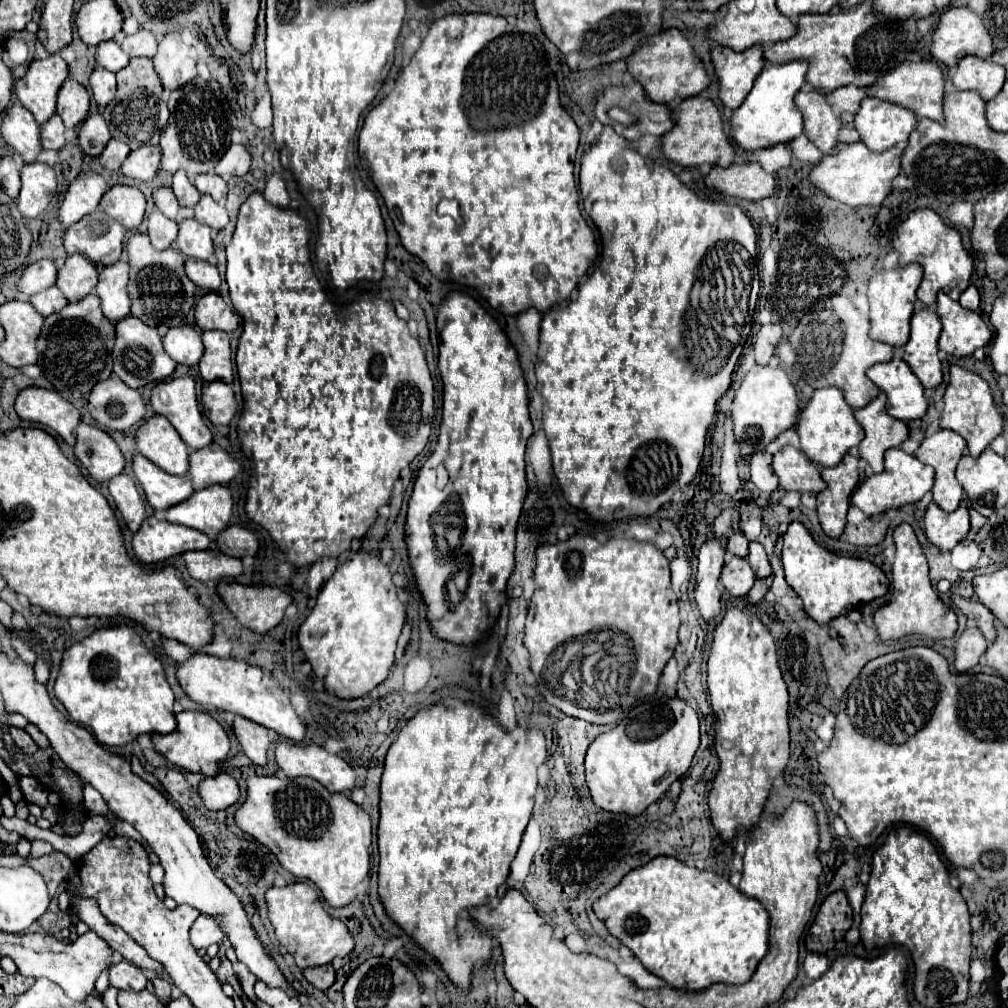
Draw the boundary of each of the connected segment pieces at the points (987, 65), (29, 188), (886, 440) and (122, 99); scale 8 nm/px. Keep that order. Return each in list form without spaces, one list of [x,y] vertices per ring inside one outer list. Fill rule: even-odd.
[[[967,55],[957,63],[957,73],[953,75],[953,85],[961,91],[975,89],[985,101],[993,99],[1005,83],[1005,71],[997,63]]]
[[[29,163],[21,169],[21,193],[17,197],[17,207],[23,217],[35,219],[45,213],[47,205],[57,195],[57,177],[53,167],[45,163]]]
[[[879,393],[867,407],[857,409],[855,417],[865,431],[859,455],[873,467],[875,473],[879,473],[883,471],[883,453],[891,447],[899,447],[909,437],[907,423],[887,413],[885,393]]]
[[[133,57],[129,67],[117,73],[117,95],[103,109],[103,117],[111,127],[113,139],[127,143],[131,149],[159,143],[159,133],[167,125],[169,109],[165,103],[165,89],[149,57]]]

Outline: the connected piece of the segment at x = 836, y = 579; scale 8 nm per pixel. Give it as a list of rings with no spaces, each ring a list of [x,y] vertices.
[[[793,521],[783,535],[781,559],[787,583],[803,599],[805,613],[819,625],[829,623],[831,619],[835,619],[835,615],[847,613],[851,607],[861,607],[863,603],[883,597],[889,587],[885,573],[875,563],[857,557],[841,557],[823,549],[813,541],[807,527],[799,521]]]

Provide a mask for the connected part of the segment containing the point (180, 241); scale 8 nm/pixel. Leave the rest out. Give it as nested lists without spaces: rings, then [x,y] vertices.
[[[185,219],[179,223],[177,245],[183,255],[207,261],[213,255],[211,229],[207,225],[197,223],[195,219]]]

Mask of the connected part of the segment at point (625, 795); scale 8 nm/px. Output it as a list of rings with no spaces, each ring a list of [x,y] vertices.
[[[663,697],[649,705],[649,711],[639,719],[623,719],[611,731],[601,733],[587,749],[585,773],[587,785],[591,789],[593,803],[605,811],[641,815],[651,803],[655,803],[669,785],[687,773],[691,759],[699,747],[699,717],[685,699]]]

